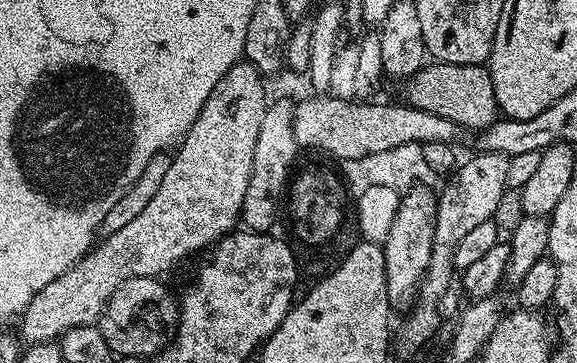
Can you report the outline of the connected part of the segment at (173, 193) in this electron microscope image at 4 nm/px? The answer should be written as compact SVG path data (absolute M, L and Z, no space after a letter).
M247 61L235 63L226 73L226 77L218 81L214 93L202 107L202 113L175 148L176 156L171 156L166 177L162 177L162 185L158 185L158 193L154 193L150 205L146 205L146 209L142 209L138 217L130 221L130 225L118 229L118 233L103 236L87 255L83 255L70 269L66 269L62 277L54 277L54 281L50 281L46 289L38 289L38 293L34 293L34 301L26 305L24 314L18 319L18 334L25 344L51 343L59 340L70 329L93 326L108 307L114 293L126 281L147 275L163 276L163 271L178 266L187 255L200 250L203 252L219 243L225 235L233 234L237 230L246 187L250 185L254 145L258 142L258 132L262 130L262 121L270 102L270 94L264 88L264 83L265 76Z

